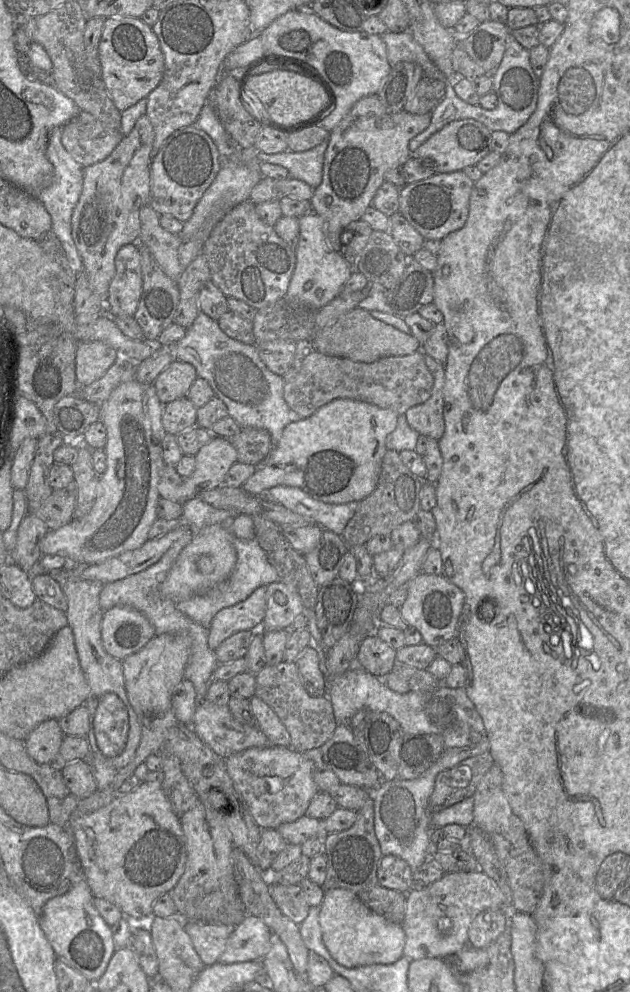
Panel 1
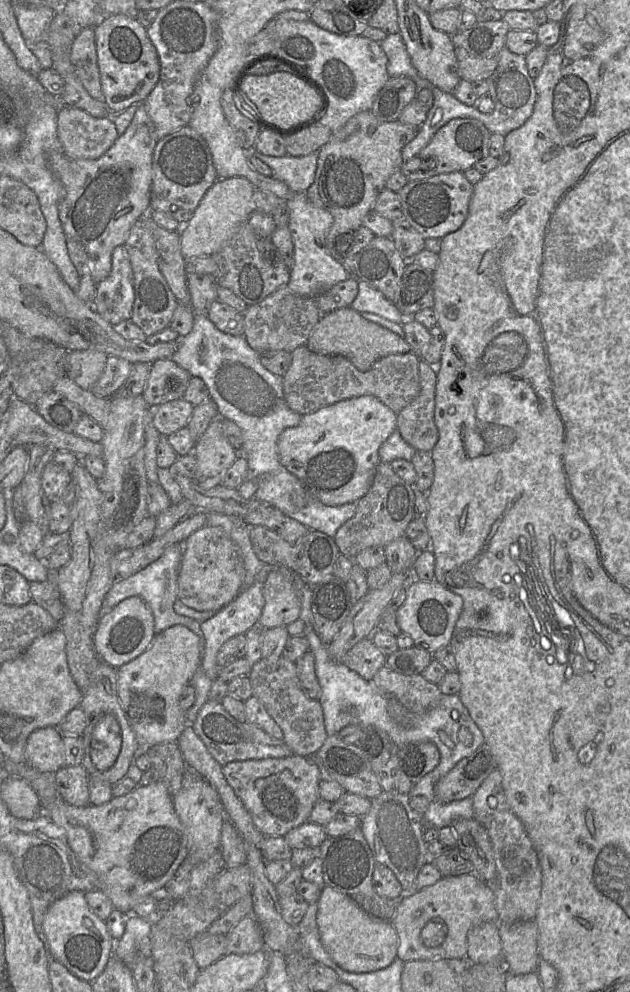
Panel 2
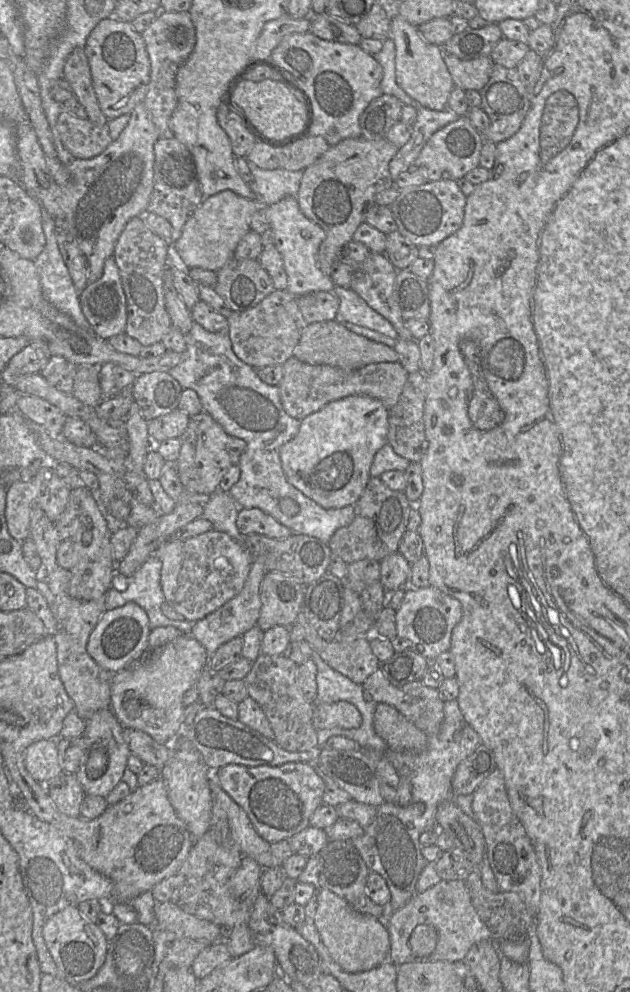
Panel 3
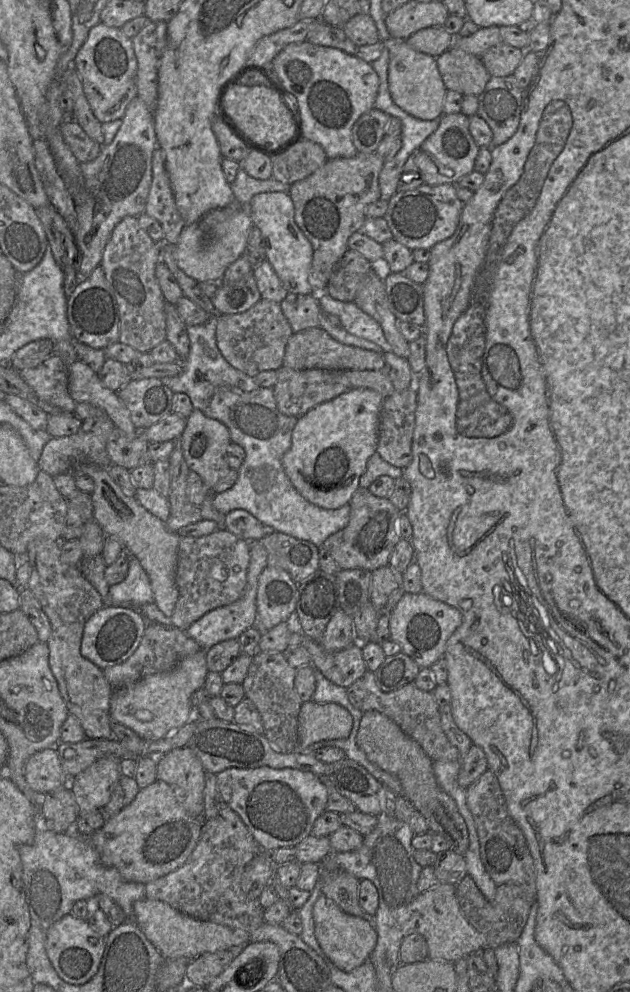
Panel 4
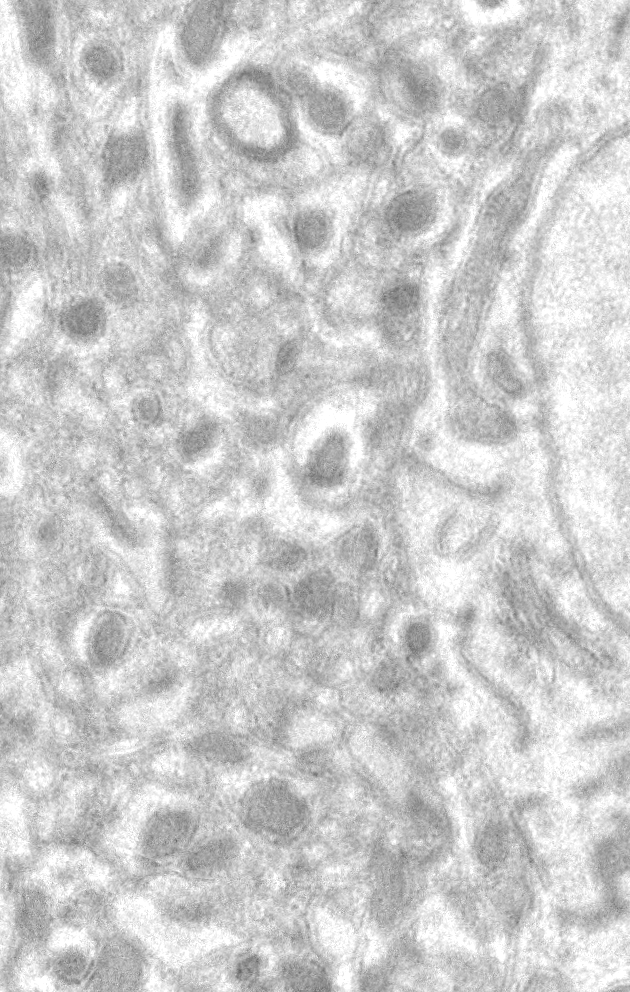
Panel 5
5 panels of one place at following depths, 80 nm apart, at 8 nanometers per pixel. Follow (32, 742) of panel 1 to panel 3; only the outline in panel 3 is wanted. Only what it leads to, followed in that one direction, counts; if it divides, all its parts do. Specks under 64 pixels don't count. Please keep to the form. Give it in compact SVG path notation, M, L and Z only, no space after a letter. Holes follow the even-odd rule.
M57 739L39 740L26 749L25 765L39 783L48 784L61 773Z

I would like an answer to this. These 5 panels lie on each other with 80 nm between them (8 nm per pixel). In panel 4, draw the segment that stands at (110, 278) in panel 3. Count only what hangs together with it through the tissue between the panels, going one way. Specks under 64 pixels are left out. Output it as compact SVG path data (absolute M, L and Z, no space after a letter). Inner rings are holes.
M100 266L89 277L80 279L68 297L67 319L72 336L93 349L103 350L119 341L120 315L115 291Z

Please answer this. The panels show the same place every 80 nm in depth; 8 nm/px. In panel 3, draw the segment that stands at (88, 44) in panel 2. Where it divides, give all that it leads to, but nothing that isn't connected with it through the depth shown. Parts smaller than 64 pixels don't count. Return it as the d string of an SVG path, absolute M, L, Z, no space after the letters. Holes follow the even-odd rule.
M76 48L68 56L63 68L63 78L85 109L87 118L96 125L106 125L108 120L99 107L84 48Z

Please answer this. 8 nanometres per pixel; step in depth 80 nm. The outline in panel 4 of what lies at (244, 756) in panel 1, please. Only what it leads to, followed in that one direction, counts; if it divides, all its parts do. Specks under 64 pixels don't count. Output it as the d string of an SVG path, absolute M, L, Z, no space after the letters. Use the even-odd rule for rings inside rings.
M262 766L228 768L215 776L220 797L239 815L264 852L281 847L296 847L310 835L314 822L326 808L328 788L310 771Z

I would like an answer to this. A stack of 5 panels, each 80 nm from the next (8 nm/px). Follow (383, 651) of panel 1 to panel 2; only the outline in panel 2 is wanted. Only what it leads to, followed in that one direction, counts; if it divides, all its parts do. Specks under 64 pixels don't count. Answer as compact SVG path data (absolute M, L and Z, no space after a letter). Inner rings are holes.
M364 638L347 651L339 662L371 681L385 666L386 659L387 656L374 645L371 638Z

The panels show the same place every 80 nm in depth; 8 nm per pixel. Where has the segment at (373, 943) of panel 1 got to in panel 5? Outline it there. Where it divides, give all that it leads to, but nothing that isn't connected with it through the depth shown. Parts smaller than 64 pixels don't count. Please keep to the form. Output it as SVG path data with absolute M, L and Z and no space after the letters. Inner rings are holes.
M320 896L311 897L304 915L310 943L326 963L352 960L359 943L358 928L349 916L338 915L323 903Z

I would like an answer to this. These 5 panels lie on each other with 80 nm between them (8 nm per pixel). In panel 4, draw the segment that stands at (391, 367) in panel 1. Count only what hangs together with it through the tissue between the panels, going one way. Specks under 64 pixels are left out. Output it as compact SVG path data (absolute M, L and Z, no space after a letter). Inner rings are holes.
M281 366L277 382L273 387L278 410L285 416L299 418L315 406L356 388L367 388L389 397L395 390L386 370L295 370Z

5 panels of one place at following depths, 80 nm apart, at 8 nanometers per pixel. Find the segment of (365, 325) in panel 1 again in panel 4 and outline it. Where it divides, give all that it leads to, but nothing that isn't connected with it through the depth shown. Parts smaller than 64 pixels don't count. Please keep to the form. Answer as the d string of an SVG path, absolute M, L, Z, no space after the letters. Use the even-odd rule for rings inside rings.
M318 326L292 334L286 345L283 366L295 370L380 370L385 366L385 358L381 352L343 344Z

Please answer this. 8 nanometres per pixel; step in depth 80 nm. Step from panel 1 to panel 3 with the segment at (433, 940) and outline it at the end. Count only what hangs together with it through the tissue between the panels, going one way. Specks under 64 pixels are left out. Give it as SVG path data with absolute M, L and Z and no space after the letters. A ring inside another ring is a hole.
M444 880L427 890L416 893L404 906L393 911L387 918L390 937L389 959L396 965L415 961L448 961L463 964L470 948L482 940L491 940L488 927L482 922L472 905L464 880ZM421 924L433 926L438 932L435 950L425 958L416 958L409 947L412 931Z

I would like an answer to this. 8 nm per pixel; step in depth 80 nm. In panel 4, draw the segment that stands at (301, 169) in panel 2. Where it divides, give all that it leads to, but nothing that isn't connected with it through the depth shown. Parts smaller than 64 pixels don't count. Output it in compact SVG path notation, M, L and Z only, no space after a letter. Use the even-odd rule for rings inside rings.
M240 169L235 180L230 184L239 207L247 207L251 199L260 193L266 192L289 192L291 185L280 182L273 177L260 180L249 176Z

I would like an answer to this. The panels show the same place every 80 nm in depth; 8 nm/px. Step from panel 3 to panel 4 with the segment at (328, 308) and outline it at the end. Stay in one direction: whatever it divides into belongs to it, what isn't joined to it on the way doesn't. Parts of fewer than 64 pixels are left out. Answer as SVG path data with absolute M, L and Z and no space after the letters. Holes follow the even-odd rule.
M288 294L280 303L293 333L320 326L322 313L318 295Z

